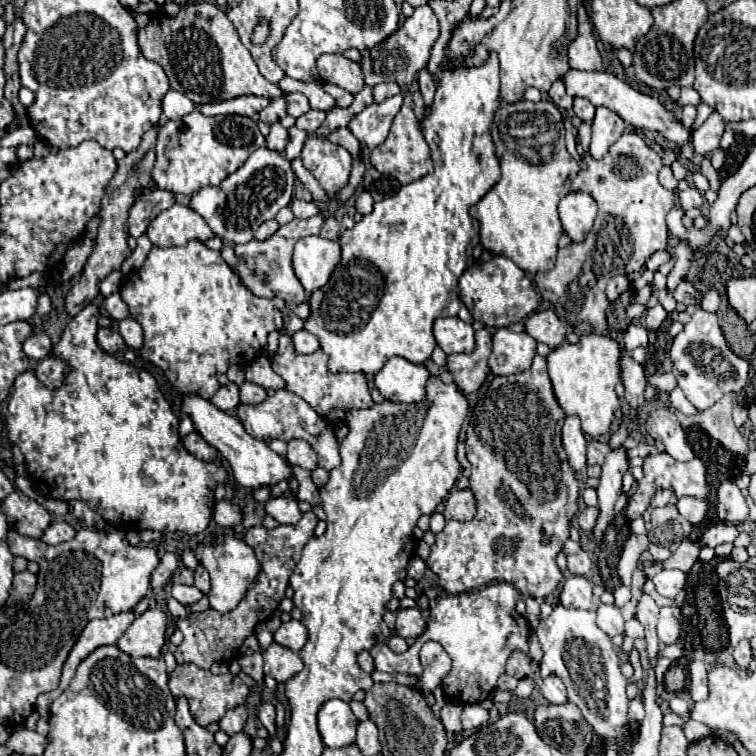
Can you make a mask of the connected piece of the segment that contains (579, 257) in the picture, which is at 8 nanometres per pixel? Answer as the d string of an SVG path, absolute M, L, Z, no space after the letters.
M582 123L578 127L578 137L584 149L584 159L588 163L586 171L580 171L572 181L574 191L590 193L598 203L598 217L594 227L584 237L582 243L572 243L566 249L558 249L558 259L554 269L536 273L534 281L542 299L550 301L556 315L568 325L588 321L598 335L608 333L606 307L608 299L604 295L608 279L622 275L624 269L642 269L652 253L666 249L668 227L666 213L674 205L674 193L658 183L658 171L662 159L652 151L642 137L634 131L624 133L600 161L592 159L588 153L590 145L590 125Z

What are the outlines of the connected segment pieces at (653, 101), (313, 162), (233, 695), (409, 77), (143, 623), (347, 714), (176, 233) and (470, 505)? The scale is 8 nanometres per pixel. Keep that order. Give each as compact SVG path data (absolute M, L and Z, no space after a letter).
M568 69L562 75L562 83L564 83L568 95L572 95L572 97L584 97L594 107L608 107L614 113L618 113L624 121L628 121L632 127L636 127L636 129L652 129L652 131L658 131L660 135L664 135L666 139L670 139L672 143L676 143L680 147L688 145L690 131L680 121L674 121L672 113L656 97L650 97L650 95L644 95L644 93L632 89L628 83L620 81L616 75L612 75L608 71L598 73L598 71Z
M310 137L306 139L300 157L328 195L346 187L352 157L344 147L330 143L328 137Z
M190 663L190 665L178 665L174 675L170 677L170 691L174 697L186 697L190 703L190 713L194 715L194 719L206 727L212 721L220 721L224 717L224 713L228 709L234 709L238 705L242 705L248 697L248 687L232 673L226 675L214 675L206 669L200 669L198 665Z
M428 5L416 7L414 15L408 17L406 23L394 35L390 35L380 47L374 49L374 59L370 57L370 51L364 53L366 59L362 59L360 63L362 63L364 75L366 75L366 83L370 87L384 83L384 81L394 81L398 85L410 85L414 81L416 73L426 67L426 63L430 59L430 51L432 51L438 35L440 35L440 25L438 25L434 11Z
M146 609L132 621L116 647L130 657L160 657L166 635L166 619L168 617L162 609Z
M330 699L322 705L318 713L318 729L326 747L338 749L352 745L356 741L356 725L350 705L342 699Z
M174 203L170 209L162 211L146 229L148 239L156 247L172 247L172 245L186 245L192 239L210 239L214 233L210 231L208 223L190 207Z
M470 489L452 491L444 503L444 517L446 521L470 521L476 515L476 503Z

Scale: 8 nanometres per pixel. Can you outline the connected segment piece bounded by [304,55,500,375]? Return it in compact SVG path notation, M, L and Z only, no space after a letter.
M490 55L482 67L460 67L452 71L448 69L448 61L444 61L438 73L440 87L436 89L434 105L422 123L422 133L432 153L434 171L404 185L390 199L374 203L374 211L370 215L364 215L354 229L346 229L342 233L342 261L334 269L330 281L310 295L310 317L304 321L304 329L316 335L320 349L328 353L332 373L360 371L364 375L376 375L384 363L396 355L408 359L410 363L424 363L436 347L436 339L432 335L434 319L456 315L462 321L472 323L472 315L458 299L456 285L458 277L470 263L468 245L480 229L478 221L472 219L468 211L500 179L498 159L488 133L494 111L500 107L498 75L498 55Z

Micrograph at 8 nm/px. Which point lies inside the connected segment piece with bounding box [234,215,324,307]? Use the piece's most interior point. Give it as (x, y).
(265, 266)

